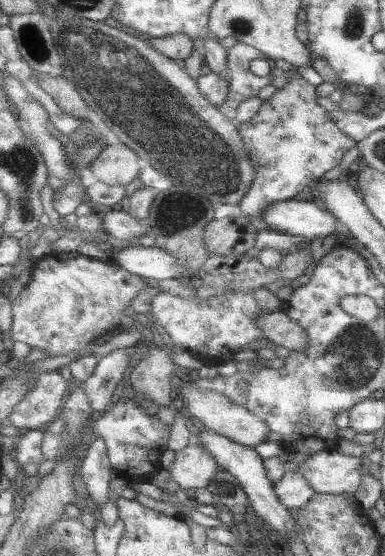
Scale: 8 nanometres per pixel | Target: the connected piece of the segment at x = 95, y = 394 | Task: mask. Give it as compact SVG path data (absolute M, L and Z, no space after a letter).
M114 350L112 354L108 354L100 360L92 378L88 378L82 384L86 388L92 408L96 412L104 414L112 408L114 392L118 392L120 384L124 382L126 370L130 366L128 362L130 362L130 356L126 354L126 350Z

